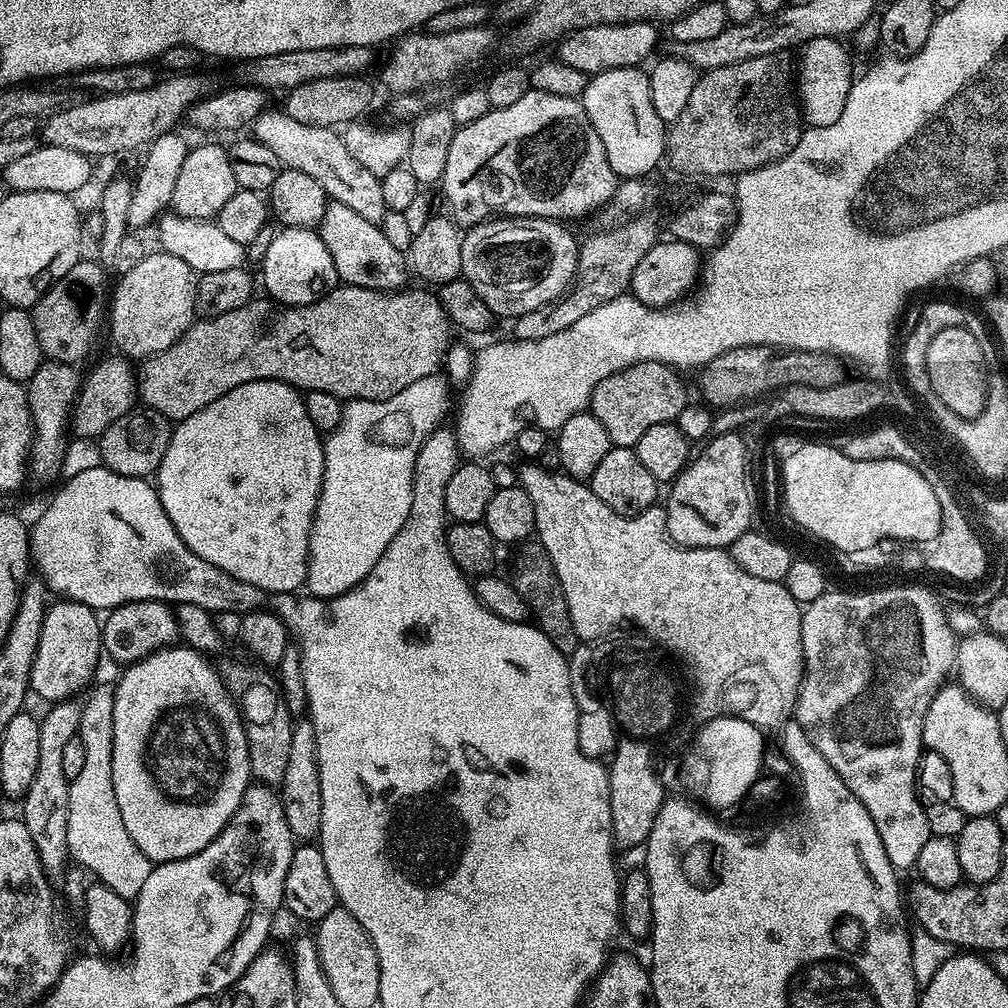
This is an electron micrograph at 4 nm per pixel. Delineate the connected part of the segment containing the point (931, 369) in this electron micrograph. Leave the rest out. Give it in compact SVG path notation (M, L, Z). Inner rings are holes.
M953 326L935 335L930 348L926 350L926 374L930 378L930 386L942 406L954 410L954 414L958 414L967 420L973 420L978 414L982 414L982 410L988 401L989 378L984 364L982 349L978 346L978 341L974 338L974 335L970 334L970 330Z

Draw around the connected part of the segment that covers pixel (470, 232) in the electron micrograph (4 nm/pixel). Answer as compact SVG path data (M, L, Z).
M500 218L495 222L485 222L469 227L462 236L462 276L463 279L470 282L470 286L474 286L474 290L478 290L478 298L482 298L482 302L486 302L486 306L490 306L493 317L509 316L515 318L522 314L530 314L539 308L547 308L553 302L560 299L565 292L568 291L570 285L576 279L576 263L580 257L578 240L575 240L570 233L567 232L563 223L547 218Z

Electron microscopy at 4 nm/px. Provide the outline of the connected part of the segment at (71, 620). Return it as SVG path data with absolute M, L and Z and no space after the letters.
M57 599L47 605L42 634L38 638L38 650L32 663L31 691L36 692L47 702L71 700L92 678L96 672L96 663L102 657L102 620L89 604L79 604L77 600Z

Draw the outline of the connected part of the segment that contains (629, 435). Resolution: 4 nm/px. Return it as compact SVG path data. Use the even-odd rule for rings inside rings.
M647 360L624 368L621 372L610 374L598 384L592 395L590 411L610 434L617 448L632 448L650 430L650 426L670 424L676 421L678 414L690 403L690 396L680 381L681 373L668 364Z

